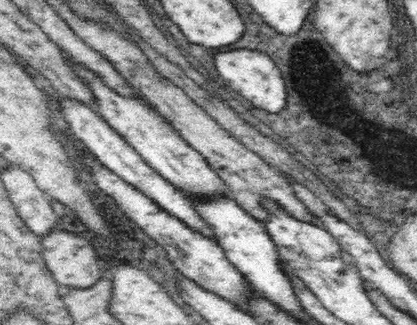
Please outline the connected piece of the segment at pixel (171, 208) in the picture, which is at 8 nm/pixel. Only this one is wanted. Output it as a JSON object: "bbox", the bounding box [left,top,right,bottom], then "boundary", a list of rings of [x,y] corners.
{"bbox":[60,100,218,244],"boundary":[[[60,100],[60,109],[66,123],[70,125],[71,132],[84,142],[85,147],[92,151],[92,155],[104,166],[111,170],[116,176],[131,184],[136,190],[146,195],[154,204],[170,216],[181,220],[186,227],[202,234],[206,239],[218,244],[218,239],[214,235],[212,228],[196,213],[192,201],[184,197],[180,191],[170,184],[161,174],[152,169],[126,142],[126,139],[118,132],[114,131],[96,112],[90,107],[76,100]]]}

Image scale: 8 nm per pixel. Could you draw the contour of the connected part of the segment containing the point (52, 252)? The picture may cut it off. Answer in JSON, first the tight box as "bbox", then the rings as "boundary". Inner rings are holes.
{"bbox":[41,231,105,289],"boundary":[[[52,231],[41,240],[42,258],[58,284],[76,289],[95,285],[105,274],[100,270],[94,243],[67,231]]]}

